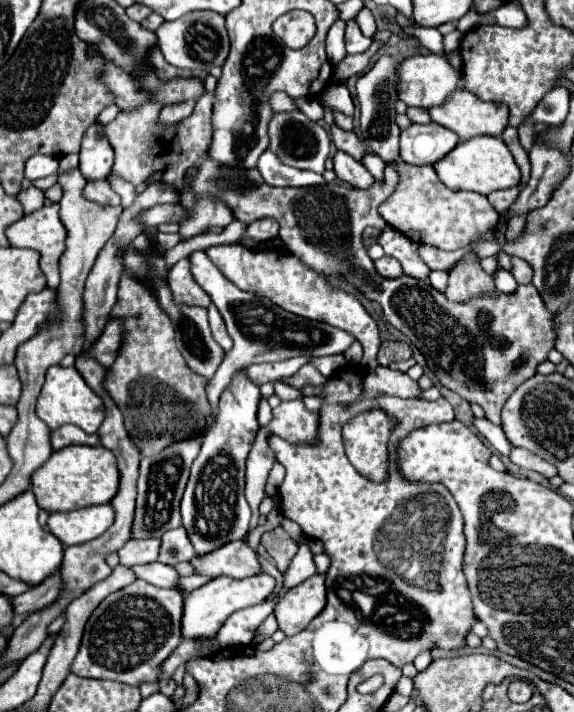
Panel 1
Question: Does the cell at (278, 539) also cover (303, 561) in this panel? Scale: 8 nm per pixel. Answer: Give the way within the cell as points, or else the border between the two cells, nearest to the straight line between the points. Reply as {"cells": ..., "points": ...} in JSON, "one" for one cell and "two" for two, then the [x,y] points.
{"cells":"two","points":[[283,574],[283,571],[287,570],[289,563],[291,563],[293,557],[295,557],[297,551],[299,550],[298,542]]}

